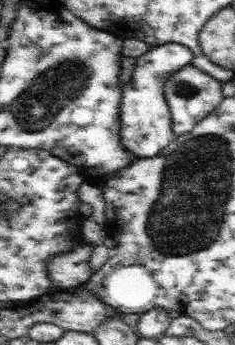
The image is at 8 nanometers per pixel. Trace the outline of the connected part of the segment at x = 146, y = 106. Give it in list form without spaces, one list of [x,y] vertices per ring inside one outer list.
[[[174,42],[158,45],[137,57],[136,69],[132,79],[124,84],[120,100],[120,145],[134,157],[154,157],[176,138],[172,131],[170,107],[164,95],[164,83],[169,75],[192,63],[193,59],[189,47]]]

